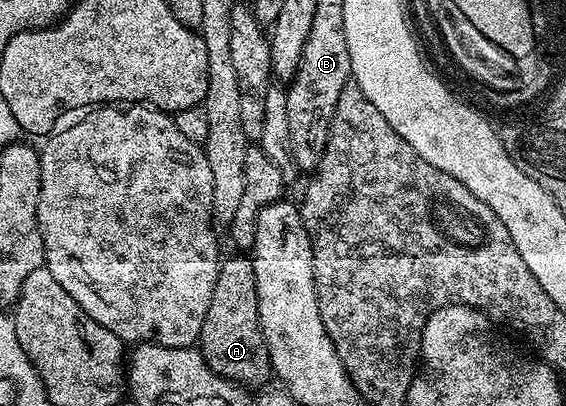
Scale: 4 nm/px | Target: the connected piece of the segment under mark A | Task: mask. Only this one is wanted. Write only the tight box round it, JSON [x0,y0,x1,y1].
[197,252,273,388]

